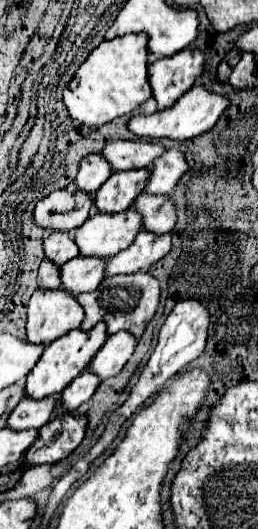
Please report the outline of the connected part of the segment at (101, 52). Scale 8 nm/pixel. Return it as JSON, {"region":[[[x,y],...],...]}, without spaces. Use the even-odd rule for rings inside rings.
{"region":[[[130,33],[112,41],[102,41],[80,65],[74,79],[64,89],[64,103],[70,111],[70,117],[78,123],[100,127],[120,115],[138,109],[146,99],[150,99],[152,87],[148,83],[146,43],[146,33]]]}

